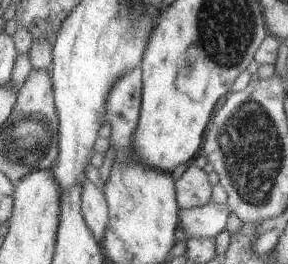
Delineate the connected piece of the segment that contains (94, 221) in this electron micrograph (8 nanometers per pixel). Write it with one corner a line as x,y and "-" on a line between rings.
85,179
82,184
80,207
93,238
102,246
105,227
109,220
108,204
104,190
97,187
93,181

